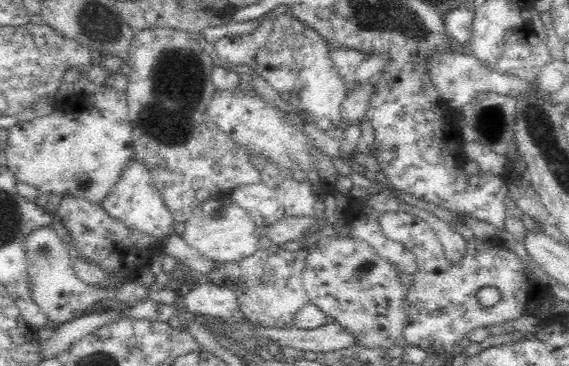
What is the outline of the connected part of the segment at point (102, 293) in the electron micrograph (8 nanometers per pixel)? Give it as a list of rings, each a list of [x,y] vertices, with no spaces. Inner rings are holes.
[[[50,226],[35,228],[27,236],[26,248],[29,264],[27,279],[31,283],[33,301],[47,315],[49,321],[57,323],[57,326],[85,315],[88,308],[97,303],[103,303],[105,300],[117,300],[131,306],[139,303],[149,293],[147,286],[141,286],[136,280],[115,289],[85,284],[72,270],[72,260],[68,255],[69,248]]]

